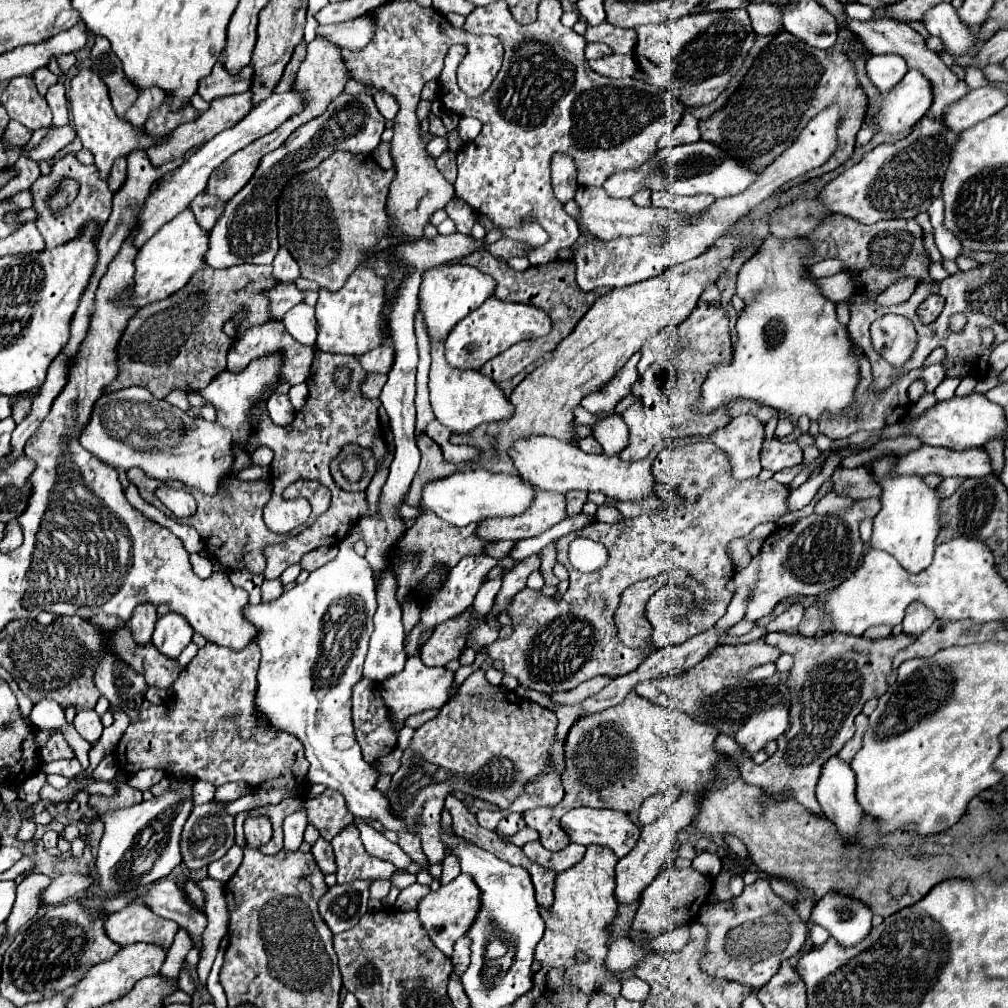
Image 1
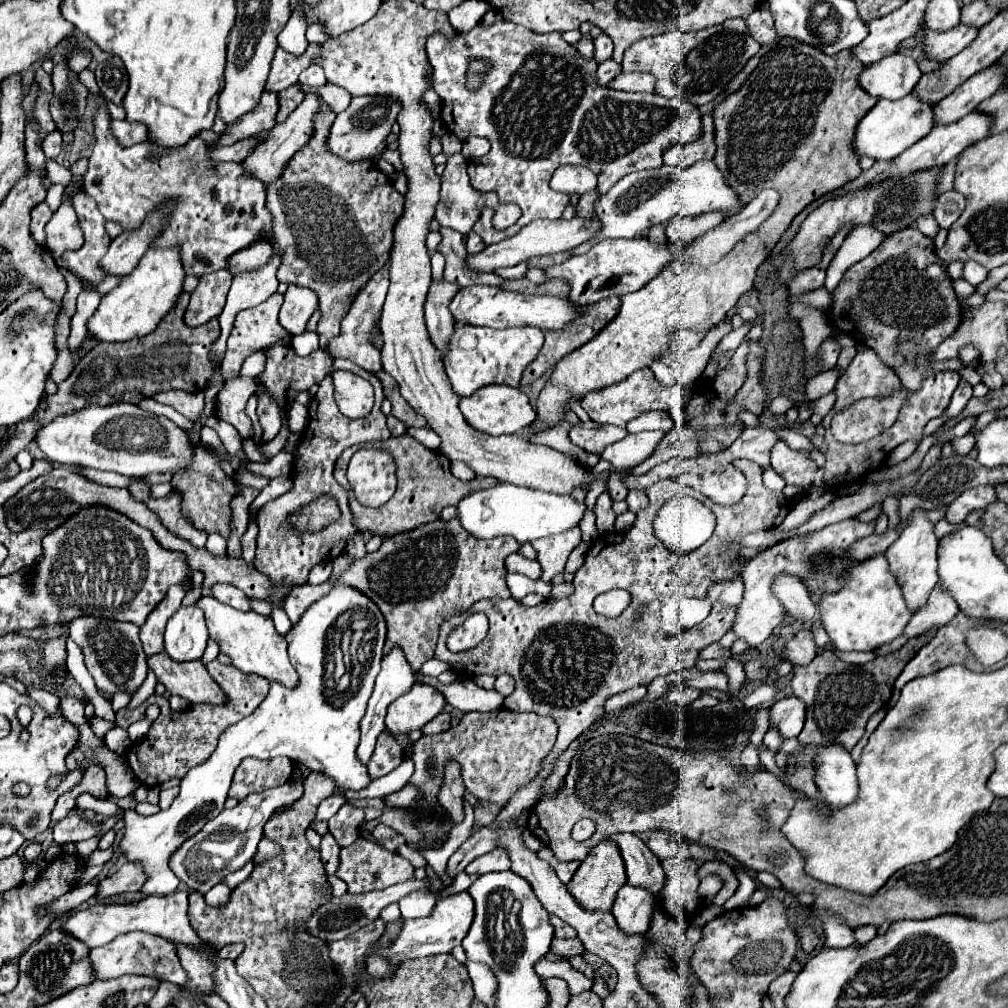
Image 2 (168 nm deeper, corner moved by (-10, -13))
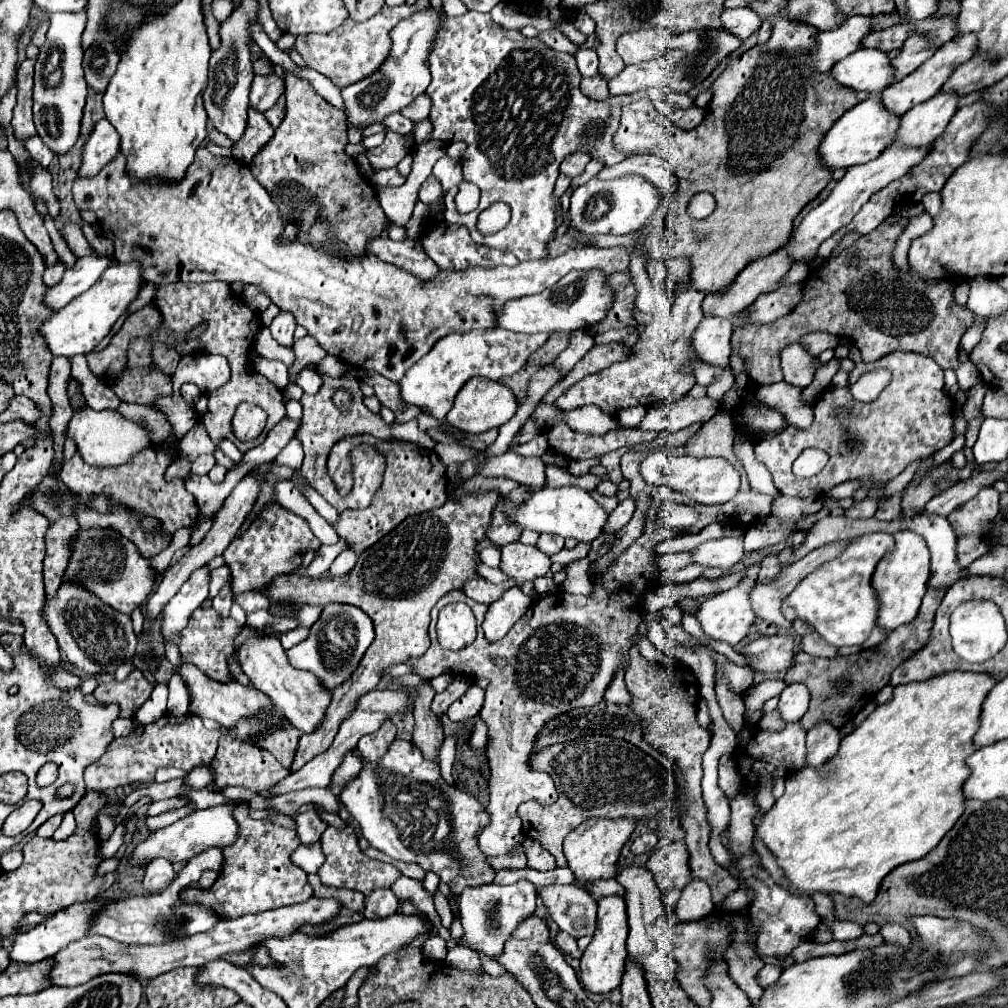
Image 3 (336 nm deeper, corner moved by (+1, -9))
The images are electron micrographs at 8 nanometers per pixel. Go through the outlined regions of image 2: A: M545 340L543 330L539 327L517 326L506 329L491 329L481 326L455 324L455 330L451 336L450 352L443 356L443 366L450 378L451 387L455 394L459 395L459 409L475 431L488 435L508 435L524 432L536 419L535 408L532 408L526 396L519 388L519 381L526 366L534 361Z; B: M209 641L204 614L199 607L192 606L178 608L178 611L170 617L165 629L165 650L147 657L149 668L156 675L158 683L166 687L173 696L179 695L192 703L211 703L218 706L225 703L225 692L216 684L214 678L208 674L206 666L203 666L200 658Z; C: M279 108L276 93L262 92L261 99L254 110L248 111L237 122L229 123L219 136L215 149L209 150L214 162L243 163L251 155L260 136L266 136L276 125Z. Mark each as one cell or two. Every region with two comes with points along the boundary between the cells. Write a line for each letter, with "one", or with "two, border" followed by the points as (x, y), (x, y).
A: two, border (518, 388), (507, 384), (494, 383), (482, 386), (461, 398)
B: two, border (165, 649), (165, 652), (176, 661), (199, 660)
C: two, border (259, 136), (243, 138), (232, 144), (222, 145), (217, 148)

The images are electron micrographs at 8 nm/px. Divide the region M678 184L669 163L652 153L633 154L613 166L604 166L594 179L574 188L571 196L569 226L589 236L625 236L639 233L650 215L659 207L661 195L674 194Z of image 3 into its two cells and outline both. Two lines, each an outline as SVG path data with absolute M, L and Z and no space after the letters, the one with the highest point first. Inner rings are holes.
M652 153L633 154L616 165L604 166L597 177L608 181L626 175L637 175L646 179L658 188L663 197L674 194L678 184L669 163Z
M637 175L621 176L615 180L602 181L598 177L574 188L571 196L569 226L589 236L610 234L625 236L639 233L646 226L650 215L659 207L661 196L658 188Z

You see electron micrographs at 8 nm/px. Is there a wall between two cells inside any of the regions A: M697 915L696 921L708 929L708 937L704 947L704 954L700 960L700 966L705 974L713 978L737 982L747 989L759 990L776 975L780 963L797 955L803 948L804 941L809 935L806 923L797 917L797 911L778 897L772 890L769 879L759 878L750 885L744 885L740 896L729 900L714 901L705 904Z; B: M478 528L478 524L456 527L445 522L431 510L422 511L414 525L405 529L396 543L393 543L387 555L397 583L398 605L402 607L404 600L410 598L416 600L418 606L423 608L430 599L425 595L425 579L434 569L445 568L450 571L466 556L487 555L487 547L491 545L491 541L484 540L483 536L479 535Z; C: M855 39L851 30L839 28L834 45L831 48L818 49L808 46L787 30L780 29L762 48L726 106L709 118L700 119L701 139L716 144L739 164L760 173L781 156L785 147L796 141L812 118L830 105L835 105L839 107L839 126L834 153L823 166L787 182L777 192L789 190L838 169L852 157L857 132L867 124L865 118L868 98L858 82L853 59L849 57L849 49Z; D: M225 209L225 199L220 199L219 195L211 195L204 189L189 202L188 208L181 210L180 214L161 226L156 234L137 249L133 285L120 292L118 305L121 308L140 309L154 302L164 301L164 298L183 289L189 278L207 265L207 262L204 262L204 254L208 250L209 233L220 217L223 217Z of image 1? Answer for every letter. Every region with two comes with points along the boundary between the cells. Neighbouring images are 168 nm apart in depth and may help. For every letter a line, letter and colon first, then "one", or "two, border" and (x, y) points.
A: one
B: one
C: one
D: two, border (188, 207), (195, 221), (208, 233)

